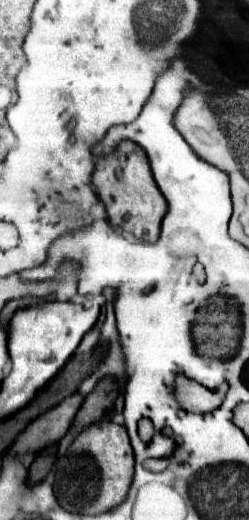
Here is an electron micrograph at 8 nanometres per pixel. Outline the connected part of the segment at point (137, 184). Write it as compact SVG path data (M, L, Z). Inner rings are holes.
M122 140L116 150L100 156L96 162L94 174L92 174L92 184L96 188L98 198L106 206L108 220L112 226L126 228L124 226L126 216L136 216L136 222L132 226L128 226L128 230L132 230L132 234L136 234L136 236L142 236L144 240L150 236L150 242L158 240L160 222L166 216L168 204L152 178L146 152L136 142ZM118 172L120 172L120 176L118 176Z

